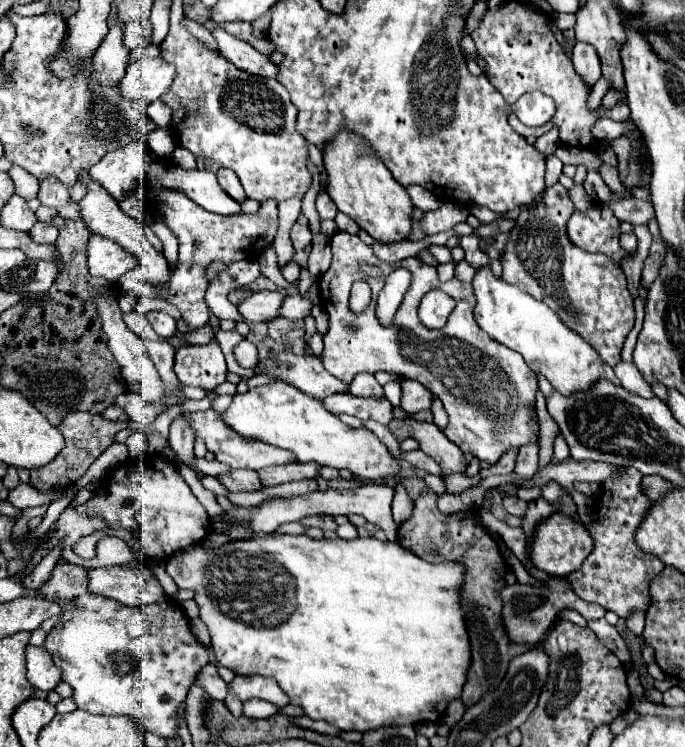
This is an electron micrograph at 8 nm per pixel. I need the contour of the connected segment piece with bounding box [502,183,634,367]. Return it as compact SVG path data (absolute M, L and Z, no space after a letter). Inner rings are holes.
M556 183L550 189L544 191L542 201L536 207L530 207L522 211L516 219L516 225L508 233L508 241L502 251L502 267L504 273L502 277L508 283L520 285L524 291L528 291L532 297L544 301L550 309L554 309L560 319L578 335L588 339L588 343L600 353L602 361L614 367L620 363L620 351L626 335L634 327L634 305L632 305L632 295L626 287L626 275L624 271L604 253L588 253L578 249L566 233L568 219L574 213L574 203L568 197L568 191Z

